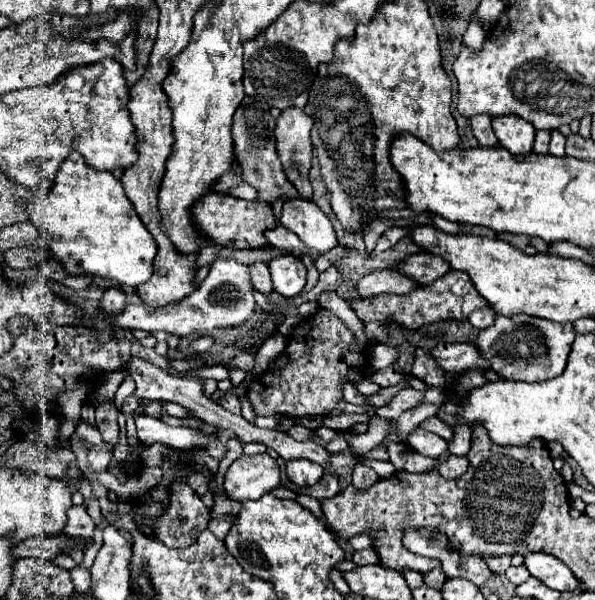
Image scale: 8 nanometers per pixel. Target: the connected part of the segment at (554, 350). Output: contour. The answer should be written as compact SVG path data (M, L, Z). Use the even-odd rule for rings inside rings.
M496 314L492 326L478 330L478 338L476 338L474 346L480 350L482 358L486 358L490 362L490 368L496 370L498 376L502 376L504 380L542 382L542 380L562 374L562 370L566 368L566 360L572 350L574 338L576 338L576 332L574 332L572 322L560 324L560 322L552 322L552 320L544 320L538 316L528 316L528 314L518 314L518 316ZM518 342L526 342L532 348L532 352L548 352L548 356L534 358L534 360L532 358L522 360L518 354L512 354L512 352L516 352Z

